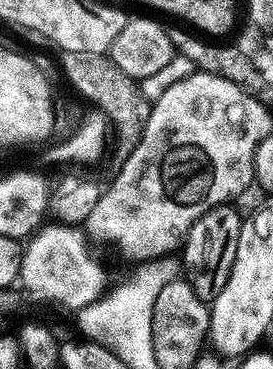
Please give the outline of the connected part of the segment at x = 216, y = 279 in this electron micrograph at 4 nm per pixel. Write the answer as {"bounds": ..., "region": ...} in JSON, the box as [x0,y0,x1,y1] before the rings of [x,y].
{"bounds":[181,204,243,302],"region":[[[220,204],[197,219],[188,231],[181,248],[184,279],[189,281],[197,297],[206,302],[215,299],[223,291],[223,286],[227,286],[227,274],[231,272],[231,265],[235,260],[243,216],[233,207],[235,206],[231,204]]]}

